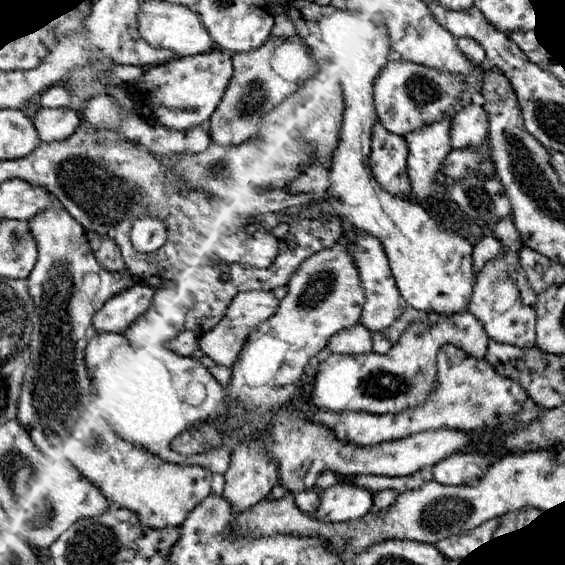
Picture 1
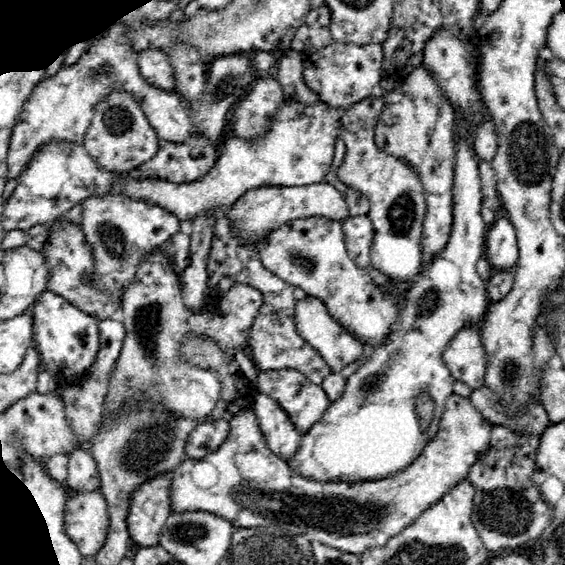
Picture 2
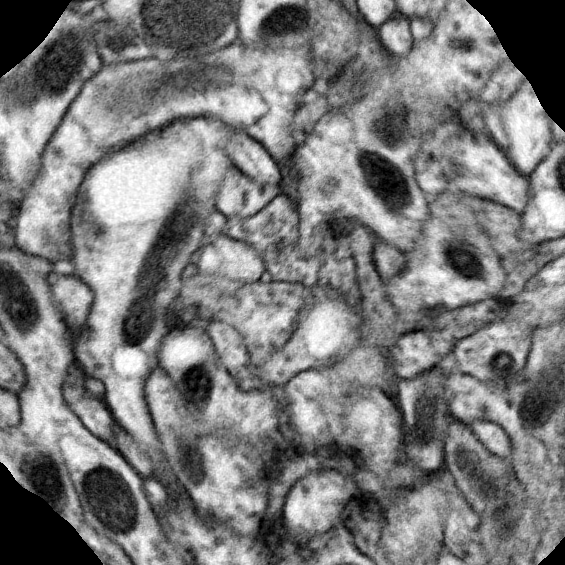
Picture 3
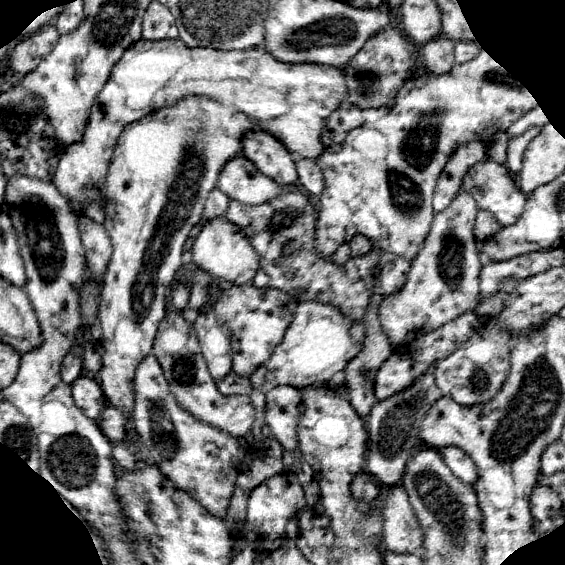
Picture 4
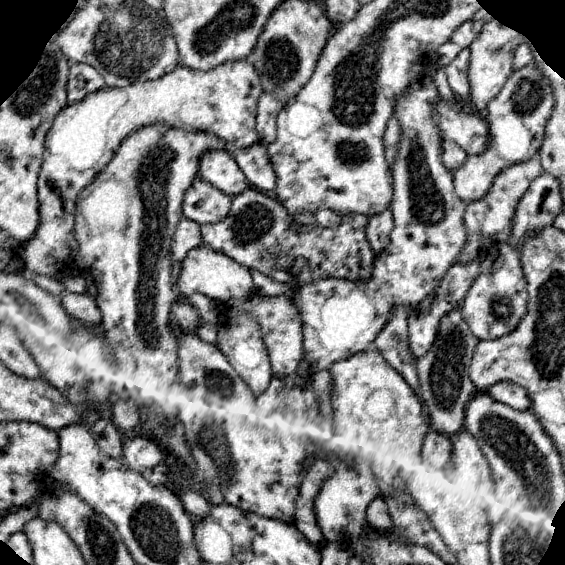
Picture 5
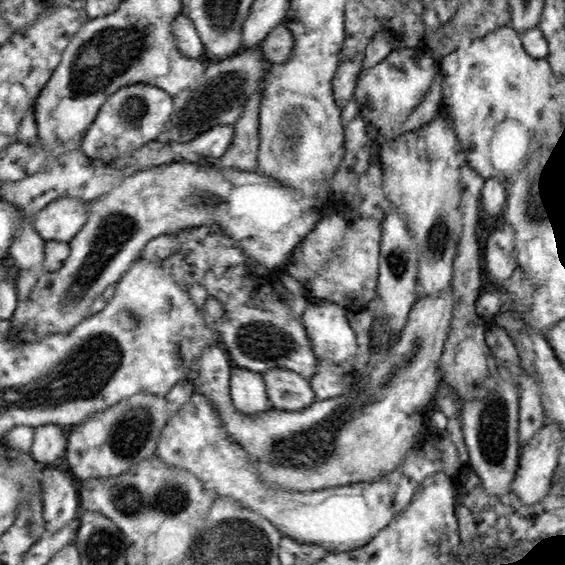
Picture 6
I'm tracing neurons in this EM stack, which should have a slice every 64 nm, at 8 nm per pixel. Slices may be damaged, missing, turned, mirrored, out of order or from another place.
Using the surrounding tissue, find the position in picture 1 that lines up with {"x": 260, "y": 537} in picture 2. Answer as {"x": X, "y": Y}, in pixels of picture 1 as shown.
{"x": 23, "y": 306}

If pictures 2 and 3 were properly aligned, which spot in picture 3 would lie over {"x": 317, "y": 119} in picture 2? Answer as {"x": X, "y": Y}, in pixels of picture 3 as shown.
{"x": 318, "y": 445}

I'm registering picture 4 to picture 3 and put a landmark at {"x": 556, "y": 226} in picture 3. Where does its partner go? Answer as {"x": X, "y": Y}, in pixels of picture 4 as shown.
{"x": 537, "y": 241}

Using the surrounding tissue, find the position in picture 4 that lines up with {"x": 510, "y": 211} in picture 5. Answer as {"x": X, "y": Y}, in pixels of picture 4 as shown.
{"x": 520, "y": 286}

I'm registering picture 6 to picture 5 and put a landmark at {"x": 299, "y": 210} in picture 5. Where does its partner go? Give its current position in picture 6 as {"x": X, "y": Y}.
{"x": 213, "y": 313}

